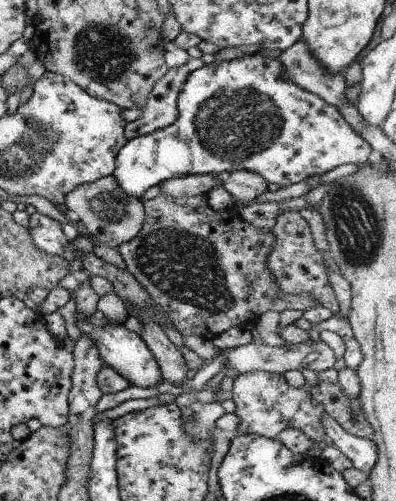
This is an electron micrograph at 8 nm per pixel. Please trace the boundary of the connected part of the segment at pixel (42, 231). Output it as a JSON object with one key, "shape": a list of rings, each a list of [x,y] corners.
{"shape":[[[36,211],[30,216],[28,226],[35,246],[50,255],[61,255],[69,243],[61,229],[62,224]]]}

